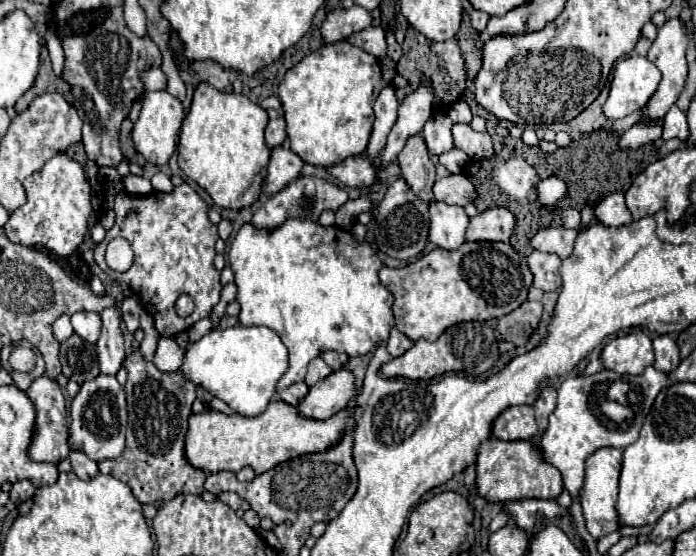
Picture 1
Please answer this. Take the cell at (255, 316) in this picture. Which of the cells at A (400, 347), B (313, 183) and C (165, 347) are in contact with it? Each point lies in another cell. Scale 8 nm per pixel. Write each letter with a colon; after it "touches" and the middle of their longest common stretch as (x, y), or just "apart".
A: touches (389, 333)
B: touches (282, 224)
C: apart

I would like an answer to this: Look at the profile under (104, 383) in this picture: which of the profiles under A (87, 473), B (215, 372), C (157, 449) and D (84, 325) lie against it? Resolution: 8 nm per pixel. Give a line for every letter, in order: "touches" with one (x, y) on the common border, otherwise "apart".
A: touches (86, 455)
B: apart
C: touches (111, 458)
D: apart

